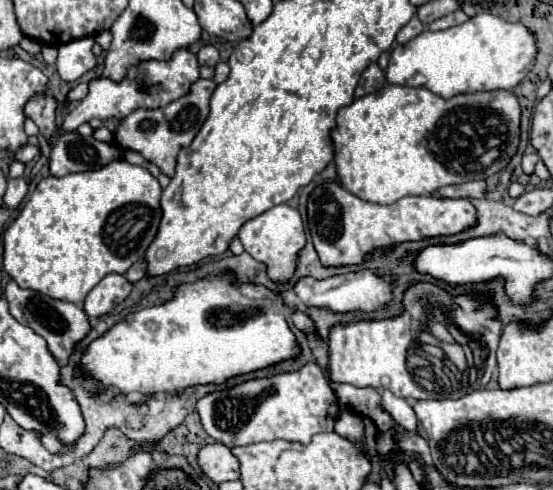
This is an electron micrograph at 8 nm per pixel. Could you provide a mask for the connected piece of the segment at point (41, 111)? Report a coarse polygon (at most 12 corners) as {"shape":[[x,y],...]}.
{"shape":[[42,92],[26,102],[24,114],[41,135],[57,130],[58,100]]}

